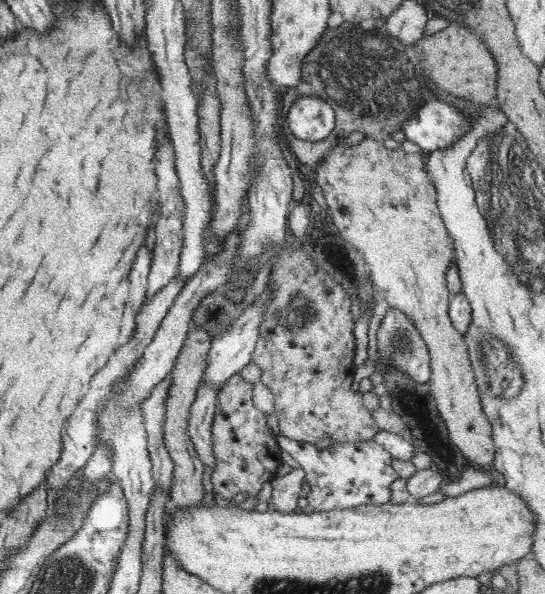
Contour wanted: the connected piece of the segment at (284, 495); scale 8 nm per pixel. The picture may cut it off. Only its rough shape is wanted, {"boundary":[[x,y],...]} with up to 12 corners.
{"boundary":[[300,467],[272,480],[275,511],[298,511]]}

